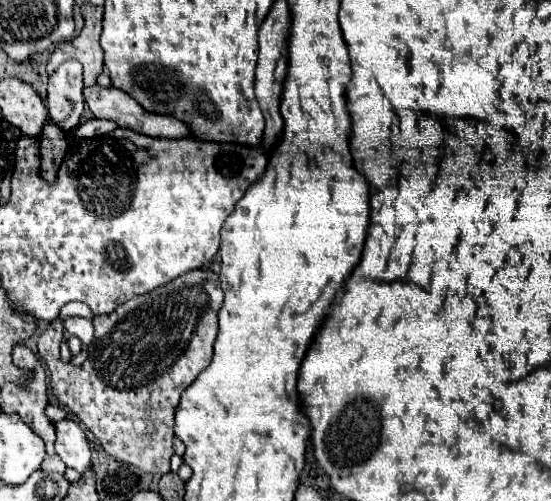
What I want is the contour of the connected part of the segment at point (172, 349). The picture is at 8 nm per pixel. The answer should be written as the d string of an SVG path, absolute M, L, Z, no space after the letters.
M208 269L184 273L146 295L126 301L114 313L96 315L92 319L94 341L88 347L88 357L80 367L72 367L60 359L58 333L52 321L38 339L38 355L48 365L54 397L60 405L78 415L78 419L94 433L100 445L114 459L136 465L152 475L168 473L170 457L174 455L174 413L184 389L212 361L212 345L218 333L218 311L222 301L224 291L216 273Z

